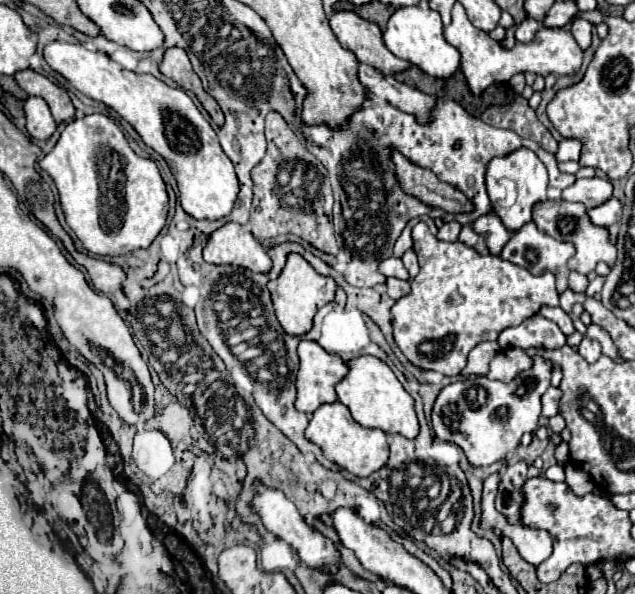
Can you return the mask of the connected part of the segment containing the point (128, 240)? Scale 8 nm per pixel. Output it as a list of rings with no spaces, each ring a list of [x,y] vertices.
[[[101,113],[85,115],[83,119],[73,119],[71,123],[67,123],[53,151],[47,153],[39,161],[39,165],[51,175],[59,189],[59,199],[69,227],[75,231],[83,247],[93,255],[117,257],[135,249],[149,247],[165,227],[169,203],[165,183],[159,175],[157,165],[151,159],[135,155],[121,129]]]

